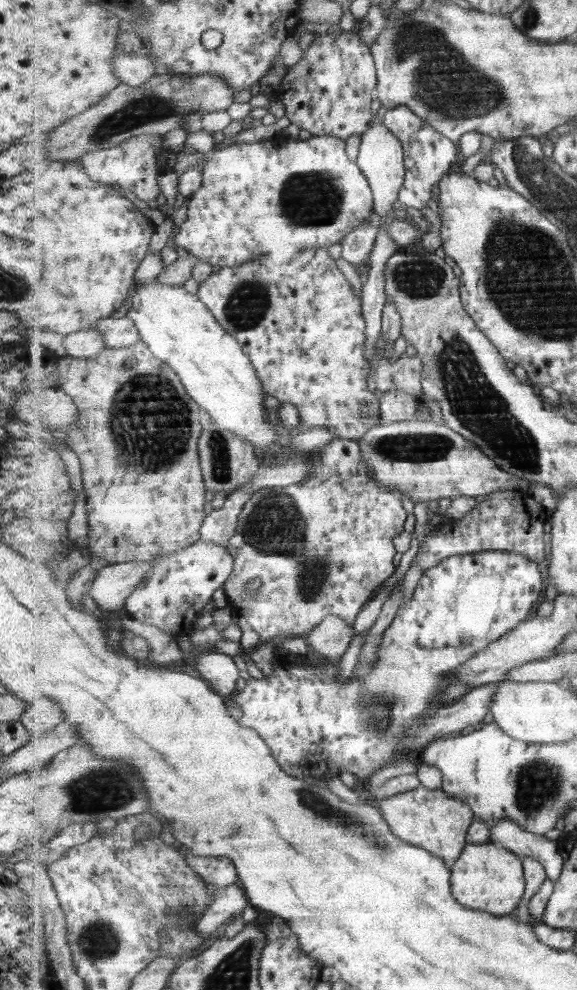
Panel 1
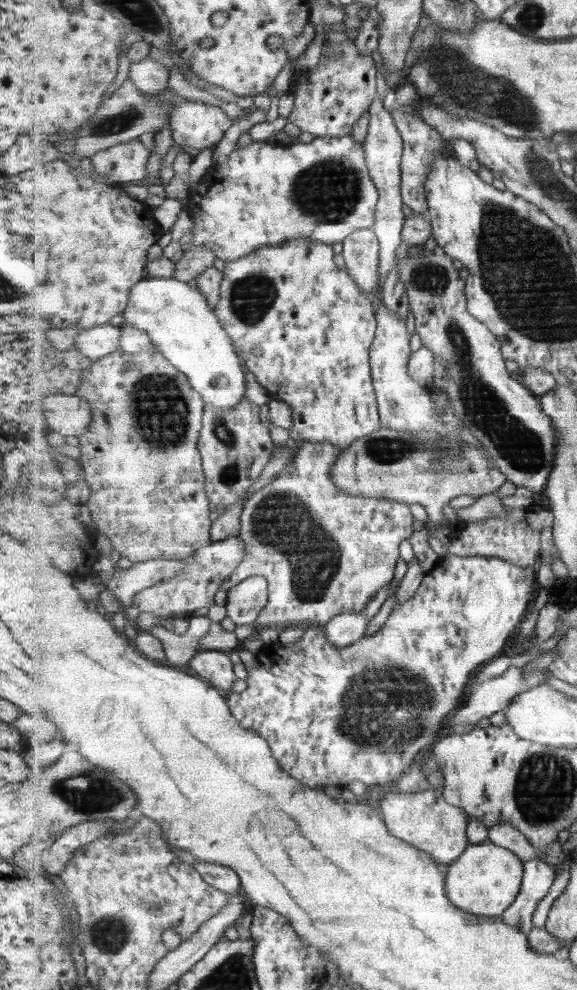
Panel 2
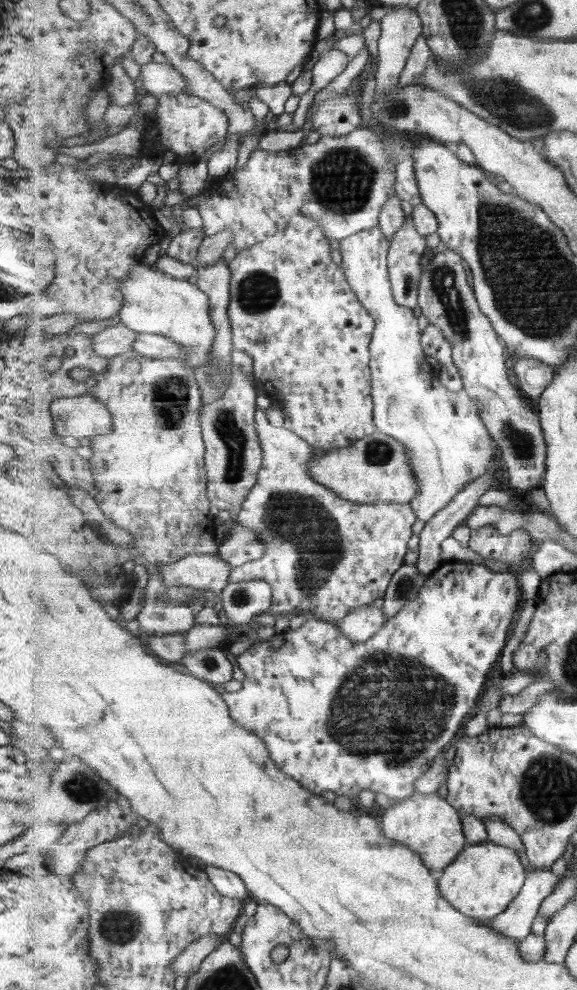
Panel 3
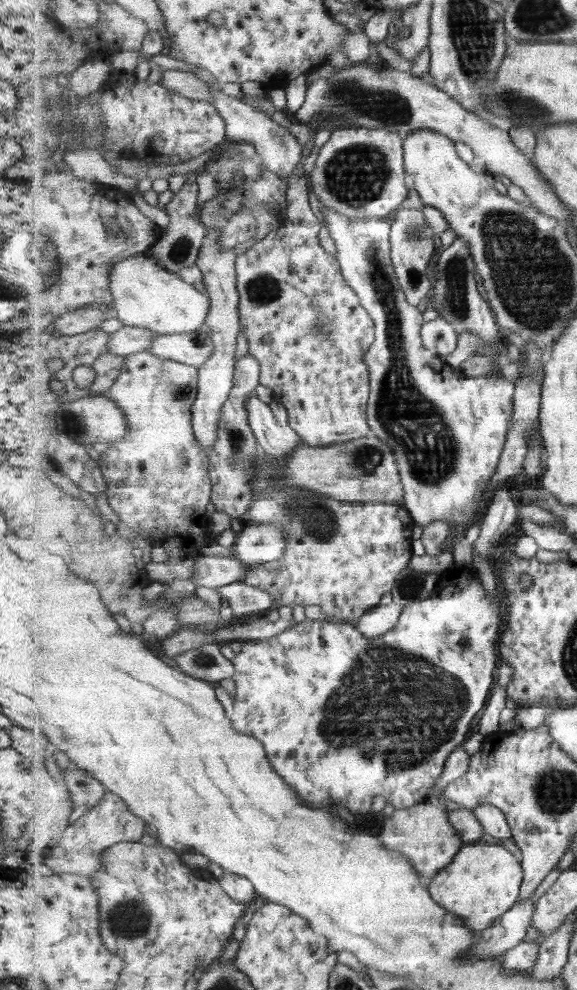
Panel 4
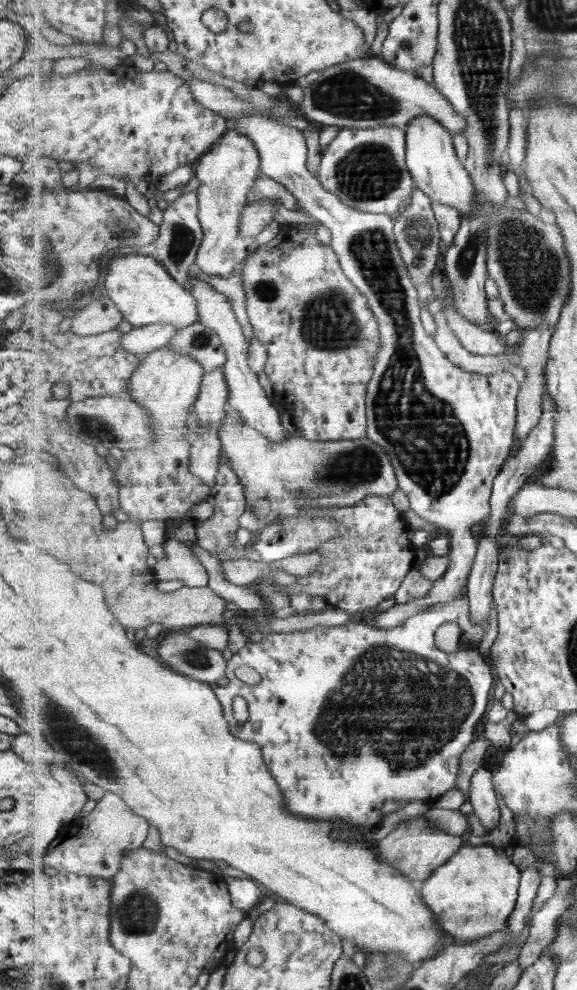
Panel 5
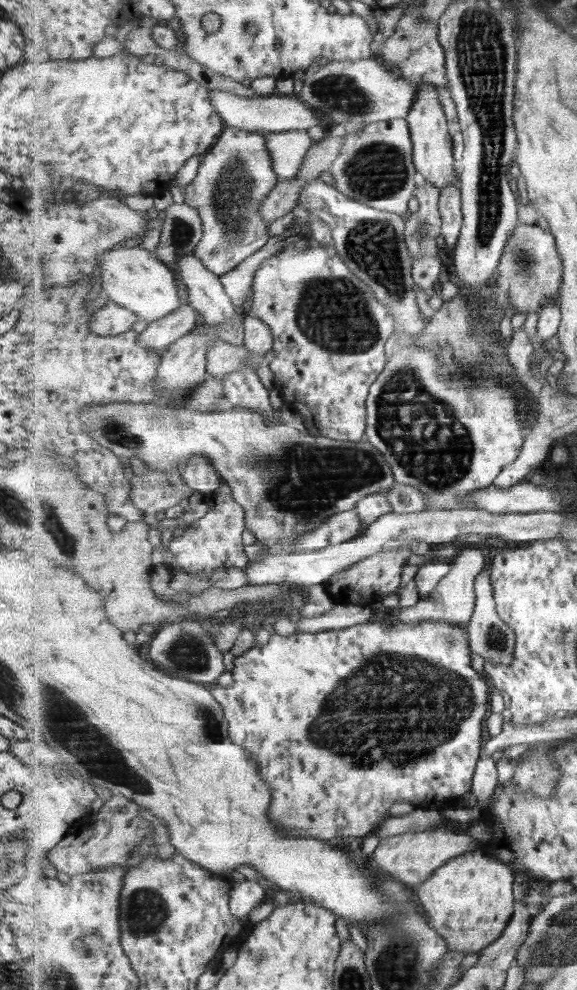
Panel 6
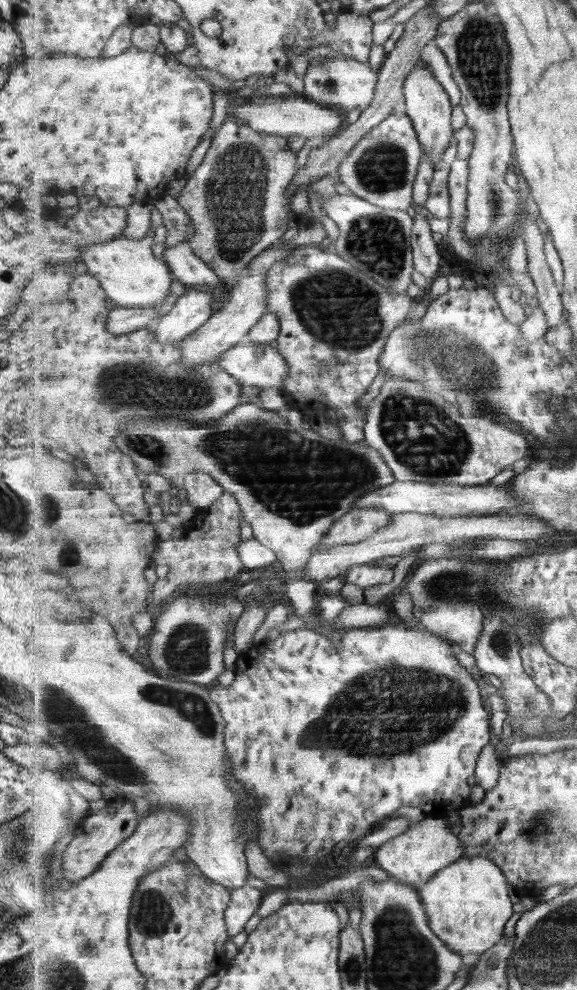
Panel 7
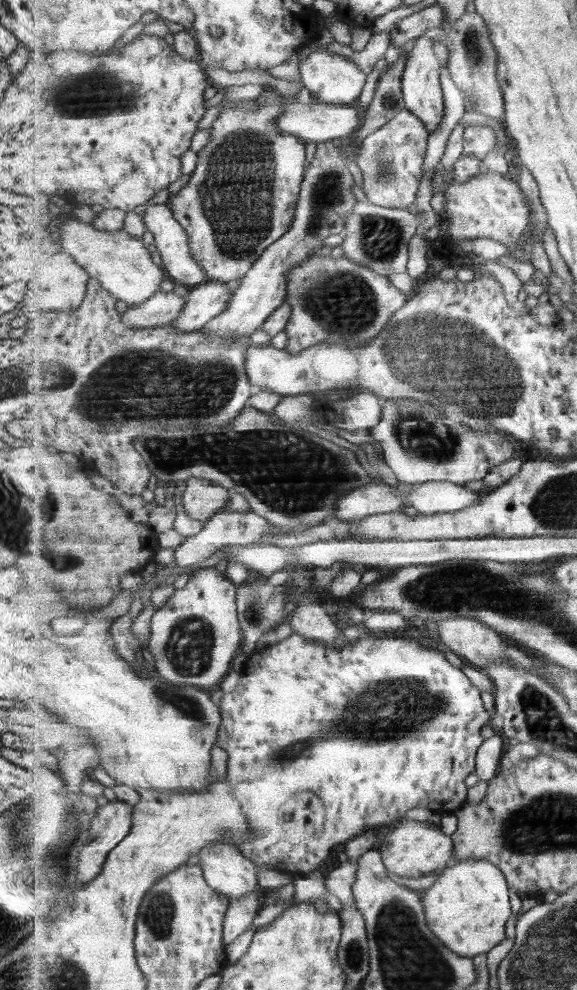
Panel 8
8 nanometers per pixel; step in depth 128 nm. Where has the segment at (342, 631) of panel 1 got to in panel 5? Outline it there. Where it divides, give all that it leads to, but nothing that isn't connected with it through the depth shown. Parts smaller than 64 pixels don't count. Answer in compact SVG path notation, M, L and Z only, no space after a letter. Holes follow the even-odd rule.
M246 114L230 122L230 127L253 139L262 158L262 175L280 183L290 191L301 207L331 231L331 245L338 254L346 275L368 298L373 314L380 322L382 348L379 349L374 376L368 386L366 411L367 437L379 444L389 455L398 475L398 483L411 501L411 509L422 519L441 528L450 539L450 565L447 572L434 581L433 588L422 599L409 604L395 602L374 619L380 629L392 629L412 617L412 612L439 604L459 600L468 594L470 574L478 554L479 539L473 536L473 526L488 520L492 513L491 497L494 480L502 466L513 456L518 430L518 396L521 383L507 370L490 375L467 372L441 350L437 338L426 331L422 321L417 288L395 240L395 218L389 214L373 214L355 210L341 202L337 194L327 192L318 177L307 168L307 140L299 128L279 123L267 115Z

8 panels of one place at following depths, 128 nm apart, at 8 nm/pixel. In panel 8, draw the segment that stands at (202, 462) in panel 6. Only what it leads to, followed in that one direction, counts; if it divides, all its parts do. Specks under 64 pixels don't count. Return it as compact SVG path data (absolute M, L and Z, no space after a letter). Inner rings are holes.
M189 476L183 490L184 512L195 520L204 524L221 508L228 504L231 491L224 486L217 485L206 478Z

